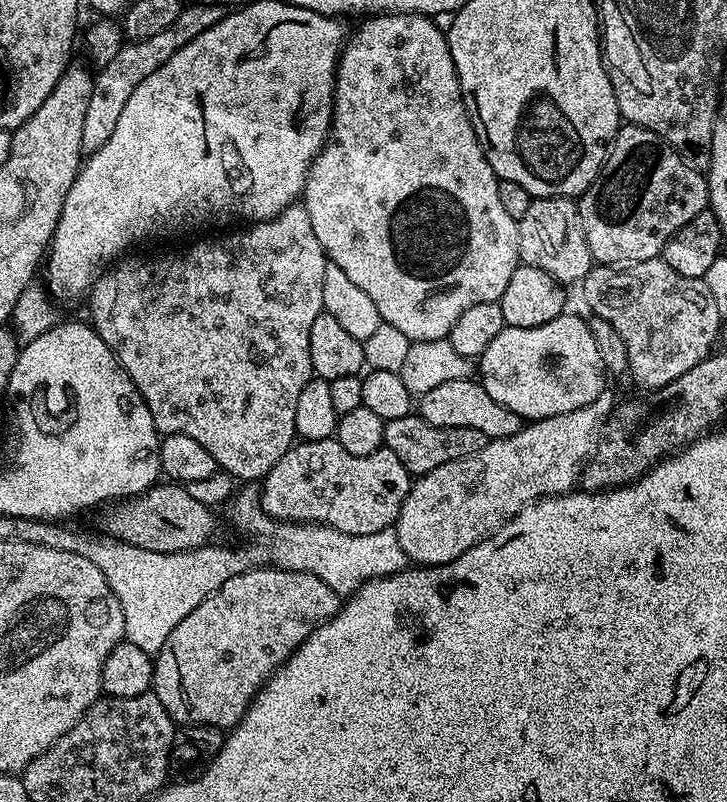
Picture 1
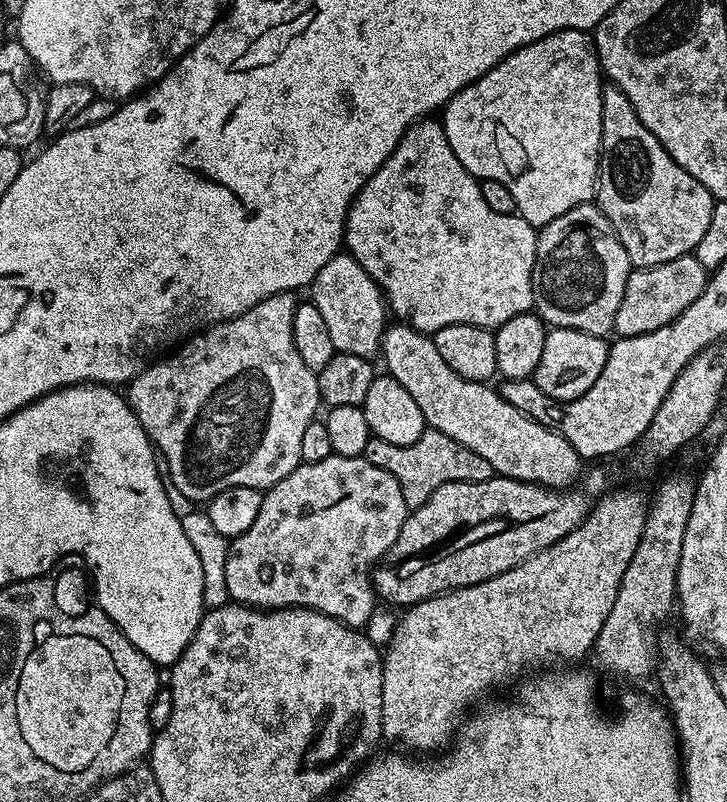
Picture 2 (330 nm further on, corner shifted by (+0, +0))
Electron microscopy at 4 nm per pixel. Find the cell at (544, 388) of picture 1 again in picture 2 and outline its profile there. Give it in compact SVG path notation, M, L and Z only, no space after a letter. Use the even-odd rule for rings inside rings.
M549 327L546 331L546 342L542 346L542 358L538 358L534 373L538 390L557 402L573 400L586 394L586 390L590 390L594 382L598 382L602 366L606 366L608 346L609 341L603 336L591 336L582 330Z

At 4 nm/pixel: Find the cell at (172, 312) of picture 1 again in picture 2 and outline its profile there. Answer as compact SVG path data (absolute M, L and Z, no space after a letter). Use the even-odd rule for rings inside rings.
M293 293L274 294L258 302L258 306L246 310L246 314L223 320L220 324L212 324L195 333L191 338L185 339L176 350L180 352L173 351L168 354L173 354L173 356L168 356L165 360L158 361L157 364L156 361L149 363L148 367L141 370L127 385L128 405L134 410L138 422L142 422L146 434L152 440L157 453L162 457L162 464L166 469L166 476L171 487L173 489L176 487L186 499L207 502L213 500L218 494L222 494L222 490L230 490L234 486L250 486L267 490L273 488L282 478L286 478L286 474L290 474L301 464L302 433L305 432L306 426L310 426L312 420L317 419L319 412L316 411L322 408L322 401L316 381L317 373L312 372L310 366L302 362L298 350L294 350L294 314L297 303L297 297Z

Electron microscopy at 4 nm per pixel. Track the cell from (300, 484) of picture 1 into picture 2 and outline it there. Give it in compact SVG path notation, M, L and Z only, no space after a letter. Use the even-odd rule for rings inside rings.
M335 454L322 458L322 462L301 462L297 468L286 478L282 478L277 484L264 492L262 506L258 510L258 518L254 518L250 530L246 534L231 537L228 546L228 557L226 558L226 590L229 597L235 603L246 604L250 608L263 608L271 610L274 608L309 608L318 610L338 622L342 622L347 628L363 629L372 613L377 611L378 597L373 589L370 573L376 566L376 561L382 559L386 550L394 546L394 538L404 525L404 519L408 517L410 509L406 506L406 498L402 498L402 490L398 487L398 481L394 474L374 466L363 456L337 456Z

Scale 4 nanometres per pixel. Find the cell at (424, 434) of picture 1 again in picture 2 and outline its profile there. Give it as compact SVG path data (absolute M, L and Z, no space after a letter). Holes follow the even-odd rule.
M433 428L422 433L418 442L410 442L410 446L394 446L394 442L382 442L382 438L372 435L366 442L363 457L374 466L394 474L410 510L425 504L438 486L450 482L486 482L494 474L486 458L474 454L474 450L466 450L462 442L454 442L454 438L446 438L446 434Z

